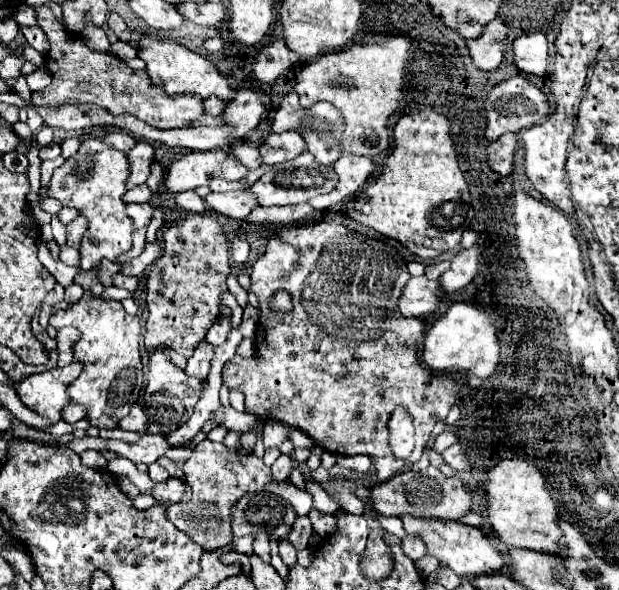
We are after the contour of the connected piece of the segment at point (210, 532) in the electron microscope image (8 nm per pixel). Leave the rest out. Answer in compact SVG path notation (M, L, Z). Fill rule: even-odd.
M203 441L195 447L191 459L187 459L183 465L183 473L185 473L185 481L191 485L193 497L187 503L177 503L177 505L167 507L167 519L181 533L187 533L187 537L191 537L197 545L203 545L203 551L215 551L215 549L223 549L225 545L229 545L233 539L231 509L233 509L235 501L239 501L239 497L243 497L243 493L255 493L255 491L261 491L265 483L273 483L271 469L263 463L261 457L257 457L253 453L241 453L237 449L225 449L221 443L211 443L211 441Z

